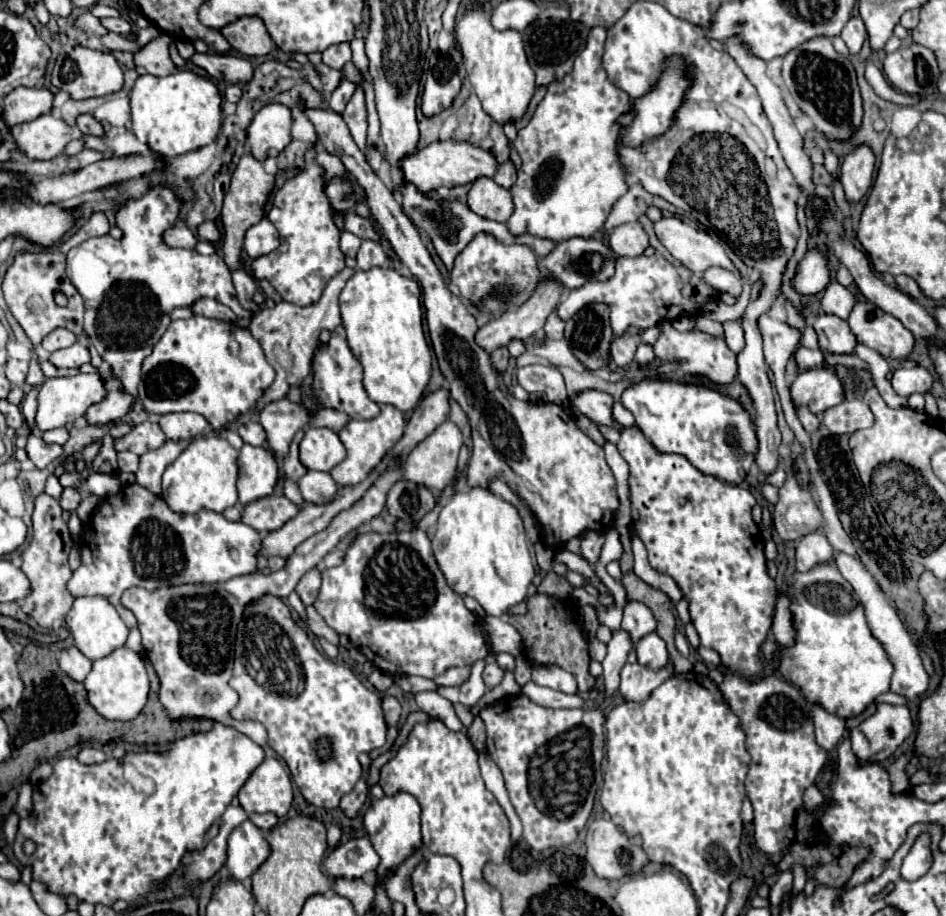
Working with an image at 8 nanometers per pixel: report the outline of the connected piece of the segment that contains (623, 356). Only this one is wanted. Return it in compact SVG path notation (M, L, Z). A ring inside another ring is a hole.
M630 328L624 336L616 336L612 342L612 362L618 368L628 368L634 360L638 344L640 344L640 334L636 328Z

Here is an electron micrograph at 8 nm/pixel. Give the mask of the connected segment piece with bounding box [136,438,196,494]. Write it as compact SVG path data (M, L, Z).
M196 438L190 440L180 440L180 442L164 442L156 450L148 450L146 454L140 456L140 468L136 472L136 484L152 490L152 494L162 494L162 474L168 464L172 464L182 450Z

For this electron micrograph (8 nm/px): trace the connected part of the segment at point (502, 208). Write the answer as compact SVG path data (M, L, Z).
M478 178L468 192L468 206L482 218L506 222L514 210L512 196L492 178Z

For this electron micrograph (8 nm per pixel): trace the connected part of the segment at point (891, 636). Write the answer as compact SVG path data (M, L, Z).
M836 554L836 564L838 564L842 576L852 584L856 596L860 598L860 602L862 602L862 606L864 606L864 610L866 610L866 618L868 618L868 624L870 624L870 628L872 628L872 634L884 644L888 658L894 658L894 676L892 676L892 686L890 686L890 690L896 692L896 694L900 694L900 696L904 696L906 700L916 700L916 698L920 698L920 696L926 692L926 688L928 688L928 674L926 674L926 670L924 670L924 666L922 666L922 660L920 660L920 656L918 656L918 650L916 650L916 646L914 646L914 642L912 642L908 630L904 628L902 620L900 620L898 614L888 606L888 600L886 600L884 594L878 590L874 578L866 572L866 568L864 568L858 560L854 560L854 558L848 556L848 554Z

